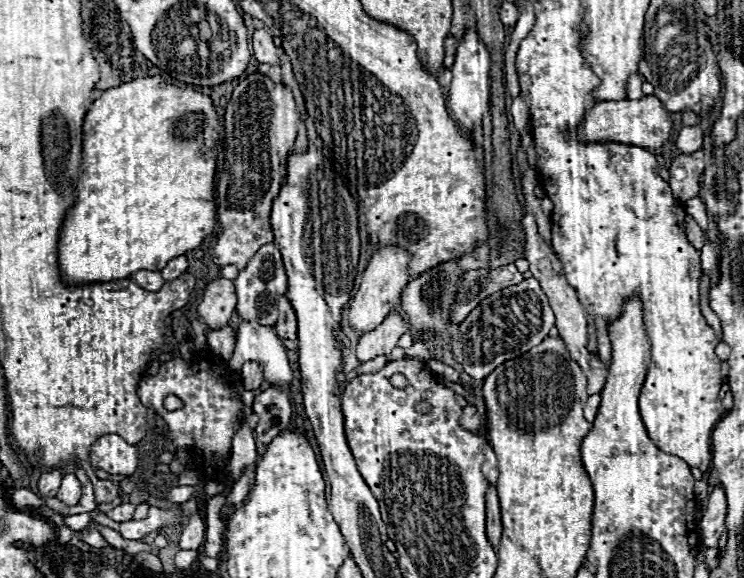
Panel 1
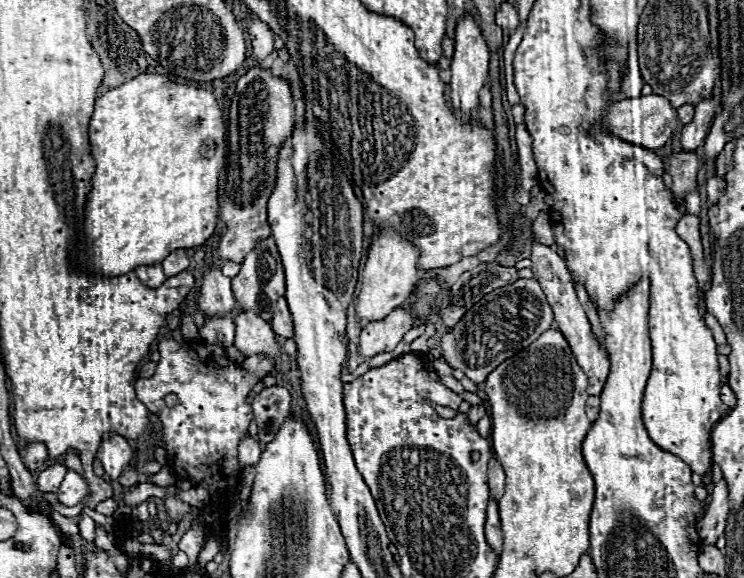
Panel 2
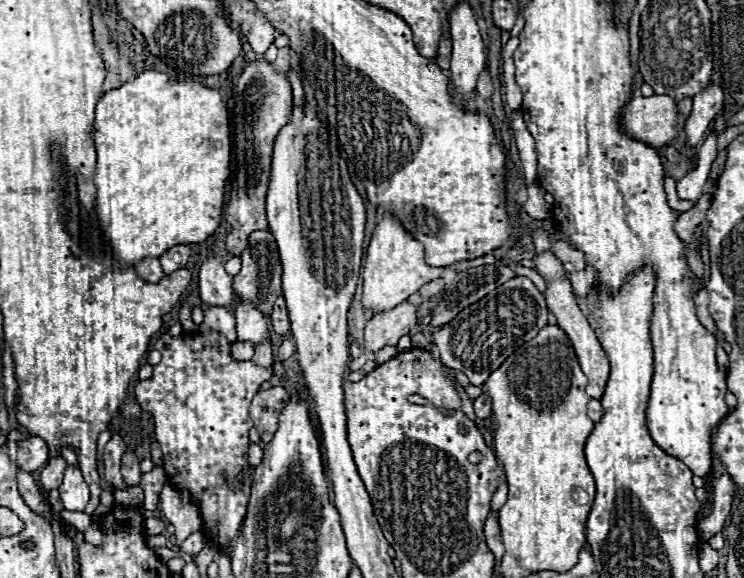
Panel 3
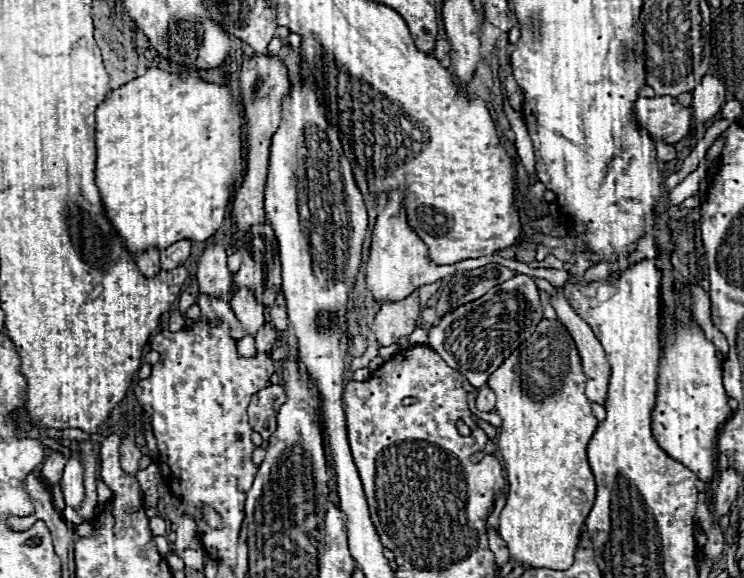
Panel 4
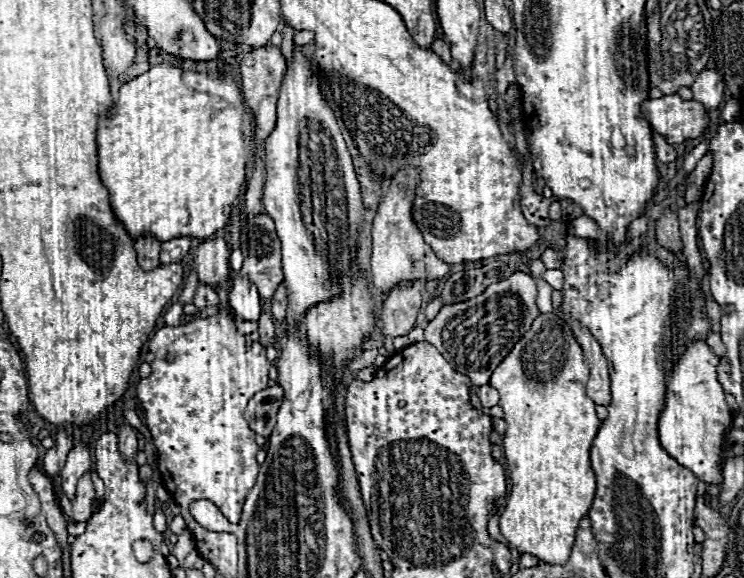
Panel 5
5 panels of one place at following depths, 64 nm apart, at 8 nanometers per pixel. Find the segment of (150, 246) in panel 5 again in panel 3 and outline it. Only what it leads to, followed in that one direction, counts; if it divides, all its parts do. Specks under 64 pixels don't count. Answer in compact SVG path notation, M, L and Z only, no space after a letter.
M146 258L146 260L138 262L138 264L134 264L134 268L138 270L140 278L146 280L146 282L150 282L150 284L160 282L162 276L164 276L164 272L160 268L160 260L156 260L156 258Z

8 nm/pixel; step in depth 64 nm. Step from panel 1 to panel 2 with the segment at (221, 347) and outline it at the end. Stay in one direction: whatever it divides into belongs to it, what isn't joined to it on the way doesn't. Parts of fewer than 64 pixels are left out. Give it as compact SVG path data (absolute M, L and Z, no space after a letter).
M230 316L208 318L204 328L200 330L200 336L206 342L220 344L224 350L228 350L234 344L234 320Z

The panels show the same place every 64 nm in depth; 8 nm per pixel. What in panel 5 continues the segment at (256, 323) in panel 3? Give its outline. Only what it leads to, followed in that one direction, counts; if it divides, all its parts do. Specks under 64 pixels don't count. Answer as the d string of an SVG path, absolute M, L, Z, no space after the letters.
M234 278L232 290L230 290L230 308L236 316L240 316L246 322L258 322L262 304L256 292L256 286L246 278Z

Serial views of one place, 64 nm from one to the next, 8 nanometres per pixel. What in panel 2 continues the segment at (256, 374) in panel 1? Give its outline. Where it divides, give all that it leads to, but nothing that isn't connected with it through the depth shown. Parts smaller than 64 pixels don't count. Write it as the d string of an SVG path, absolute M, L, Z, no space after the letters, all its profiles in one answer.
M252 356L252 358L246 358L242 362L242 366L252 372L252 376L256 376L258 380L262 380L270 370L272 370L272 362L266 358L266 356Z

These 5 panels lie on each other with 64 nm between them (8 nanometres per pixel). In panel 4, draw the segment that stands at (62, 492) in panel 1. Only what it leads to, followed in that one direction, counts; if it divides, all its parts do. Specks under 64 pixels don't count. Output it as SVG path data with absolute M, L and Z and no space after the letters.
M72 454L72 458L68 460L68 464L64 468L64 478L62 478L64 500L66 500L66 506L70 506L70 508L78 508L84 502L82 474L84 474L84 468L80 464L80 456Z

